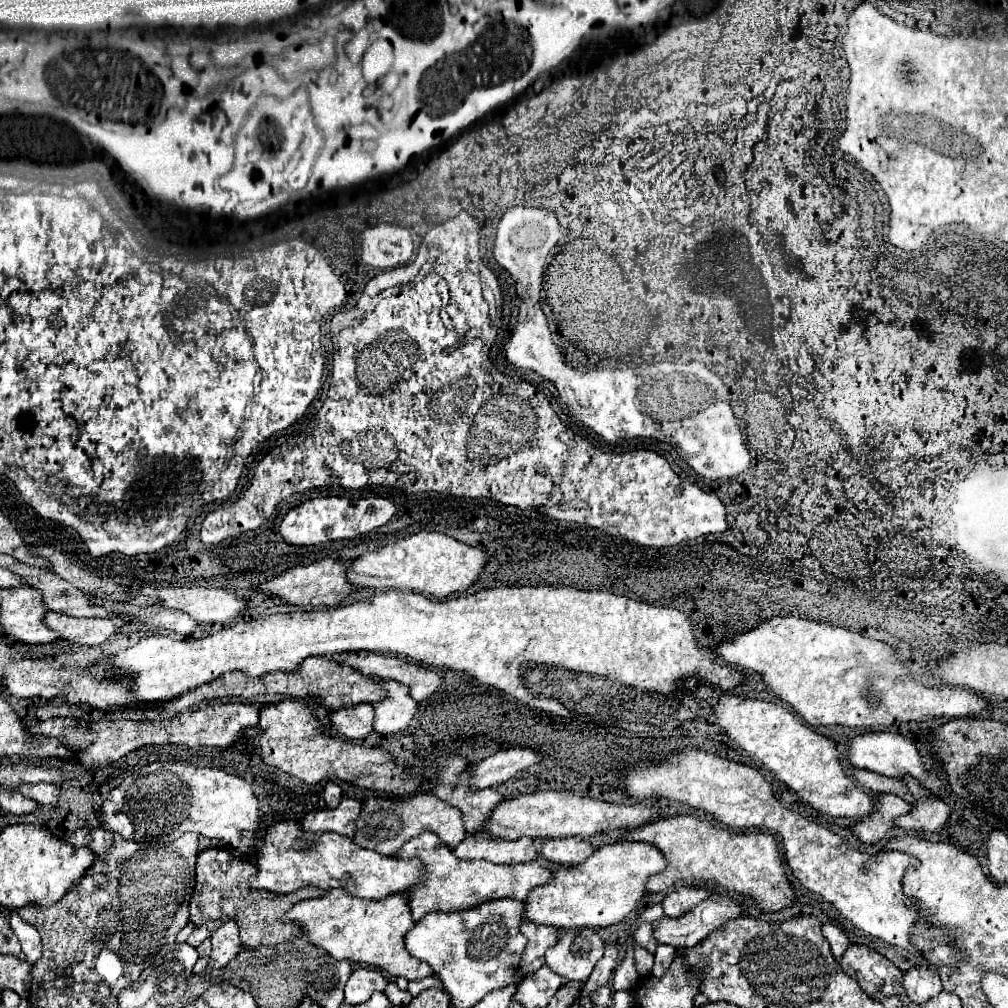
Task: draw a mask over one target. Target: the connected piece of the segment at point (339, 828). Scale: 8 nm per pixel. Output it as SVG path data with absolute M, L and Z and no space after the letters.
M344 796L336 810L324 808L304 816L302 828L308 832L336 832L342 836L352 836L356 832L356 818L360 814L360 802Z

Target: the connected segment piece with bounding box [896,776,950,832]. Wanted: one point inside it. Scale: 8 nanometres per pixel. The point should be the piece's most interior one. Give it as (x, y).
(929, 814)

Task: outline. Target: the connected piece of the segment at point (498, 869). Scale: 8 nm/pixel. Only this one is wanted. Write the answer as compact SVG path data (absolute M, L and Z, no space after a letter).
M422 832L408 840L408 844L402 846L402 850L394 852L392 856L402 856L402 860L420 858L424 864L422 884L416 884L410 892L406 892L410 900L410 914L414 920L420 920L426 912L444 910L466 910L474 908L486 900L496 898L516 898L526 900L528 892L534 886L550 882L552 874L548 868L544 868L538 860L528 864L490 864L486 860L458 860L448 846L444 846L432 832Z

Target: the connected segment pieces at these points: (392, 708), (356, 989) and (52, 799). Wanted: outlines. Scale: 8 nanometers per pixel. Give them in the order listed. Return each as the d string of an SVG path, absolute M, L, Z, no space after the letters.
M378 680L386 698L374 704L374 730L380 734L396 734L408 728L418 712L418 704L408 696L408 688L394 680Z
M358 968L352 972L348 984L346 984L346 1002L348 1004L362 1004L366 1002L374 992L384 992L388 980L382 978L378 970Z
M38 782L38 784L22 784L20 786L20 792L34 800L36 804L42 804L42 806L50 806L54 808L58 804L58 796L60 796L60 790L58 786L54 784L46 784L46 782Z

